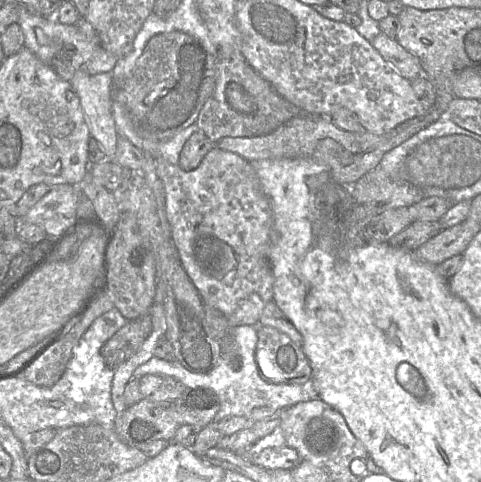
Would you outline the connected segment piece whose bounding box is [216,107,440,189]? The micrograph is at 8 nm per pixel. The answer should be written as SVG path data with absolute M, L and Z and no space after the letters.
M429 108L429 112L422 116L409 119L383 134L374 134L342 130L325 116L301 113L270 134L224 137L216 145L223 151L235 153L249 162L264 159L307 158L324 167L334 182L348 189L352 183L375 168L387 151L427 128L438 119L439 115L436 108Z

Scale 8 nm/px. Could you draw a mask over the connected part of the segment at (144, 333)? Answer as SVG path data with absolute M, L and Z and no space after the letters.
M150 313L128 320L102 347L101 354L106 365L115 370L130 359L152 331Z

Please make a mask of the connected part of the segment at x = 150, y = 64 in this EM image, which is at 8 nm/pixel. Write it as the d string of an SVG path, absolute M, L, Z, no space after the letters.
M170 31L153 36L125 86L114 91L136 134L149 141L167 142L193 124L214 90L216 61L216 54L187 33Z

